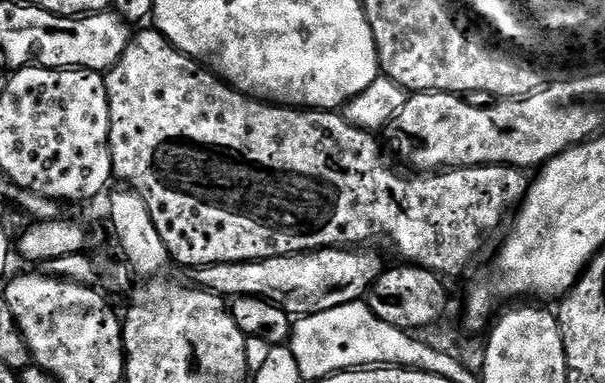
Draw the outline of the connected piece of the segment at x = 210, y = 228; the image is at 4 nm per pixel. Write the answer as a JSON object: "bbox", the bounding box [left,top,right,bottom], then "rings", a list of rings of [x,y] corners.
{"bbox":[104,30,530,278],"rings":[[[156,30],[141,32],[138,36],[136,33],[130,39],[127,50],[123,50],[119,62],[115,62],[115,66],[104,73],[104,77],[109,107],[109,149],[113,175],[118,181],[121,179],[122,185],[140,194],[143,202],[147,204],[147,210],[151,212],[151,222],[155,222],[155,230],[159,230],[159,238],[163,238],[163,246],[167,246],[170,257],[176,263],[178,260],[179,263],[186,264],[186,269],[189,270],[212,264],[291,256],[294,252],[316,252],[319,248],[361,246],[364,245],[361,244],[364,240],[386,236],[397,247],[398,254],[405,259],[402,261],[449,278],[449,275],[457,276],[464,268],[472,266],[473,259],[485,248],[485,239],[504,222],[505,215],[507,220],[529,191],[530,177],[522,169],[508,164],[479,164],[472,168],[434,170],[428,174],[413,174],[408,180],[407,177],[393,172],[392,166],[385,161],[386,153],[383,151],[382,141],[374,133],[351,126],[345,121],[344,115],[333,110],[302,110],[274,106],[266,101],[244,96],[225,83],[221,77],[213,75],[208,68],[183,55],[178,48],[170,44],[165,35]]]}

